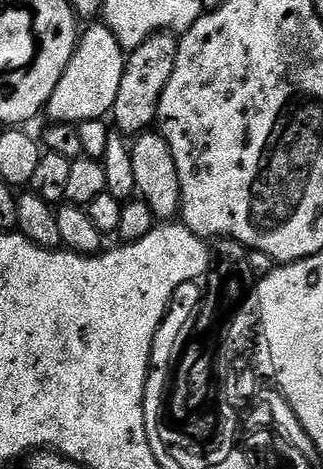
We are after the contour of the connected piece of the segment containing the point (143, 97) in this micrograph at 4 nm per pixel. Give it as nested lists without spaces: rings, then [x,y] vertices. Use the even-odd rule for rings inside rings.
[[[168,29],[155,31],[153,35],[146,37],[146,41],[142,41],[142,45],[138,45],[138,49],[131,51],[125,58],[122,85],[118,85],[118,97],[114,108],[114,116],[116,115],[117,123],[115,126],[117,128],[125,129],[124,127],[129,127],[132,133],[143,133],[153,126],[152,122],[157,122],[164,90],[174,73],[174,65],[177,59],[180,58],[180,39],[172,35],[175,34]]]

